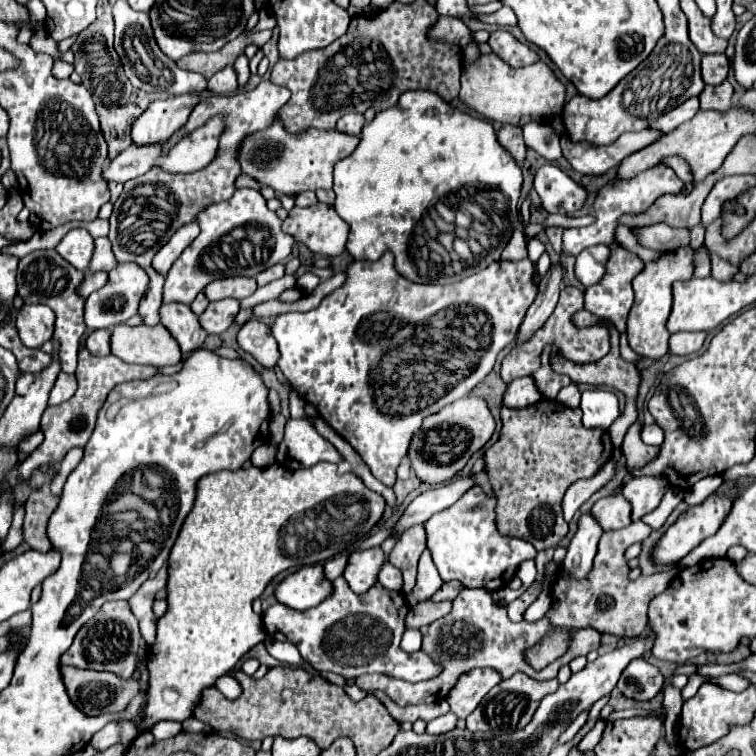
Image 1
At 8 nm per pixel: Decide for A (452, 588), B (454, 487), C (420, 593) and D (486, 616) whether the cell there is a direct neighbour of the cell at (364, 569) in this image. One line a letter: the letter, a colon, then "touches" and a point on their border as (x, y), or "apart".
A: apart
B: touches (383, 551)
C: apart
D: apart

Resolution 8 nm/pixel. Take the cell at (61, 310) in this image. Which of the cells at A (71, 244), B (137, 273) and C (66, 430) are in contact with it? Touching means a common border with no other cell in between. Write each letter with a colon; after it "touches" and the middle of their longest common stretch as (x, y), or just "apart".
A: touches (68, 261)
B: touches (83, 314)
C: touches (77, 360)

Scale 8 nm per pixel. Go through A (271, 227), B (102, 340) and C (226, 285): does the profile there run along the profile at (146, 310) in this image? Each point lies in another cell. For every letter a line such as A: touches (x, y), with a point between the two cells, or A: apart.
A: touches (162, 289)
B: apart
C: apart

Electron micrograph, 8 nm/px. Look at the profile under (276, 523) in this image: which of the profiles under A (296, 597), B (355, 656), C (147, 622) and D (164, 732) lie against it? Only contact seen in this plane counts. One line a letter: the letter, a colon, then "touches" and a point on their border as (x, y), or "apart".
A: touches (311, 564)
B: touches (263, 626)
C: touches (155, 633)
D: touches (165, 720)

